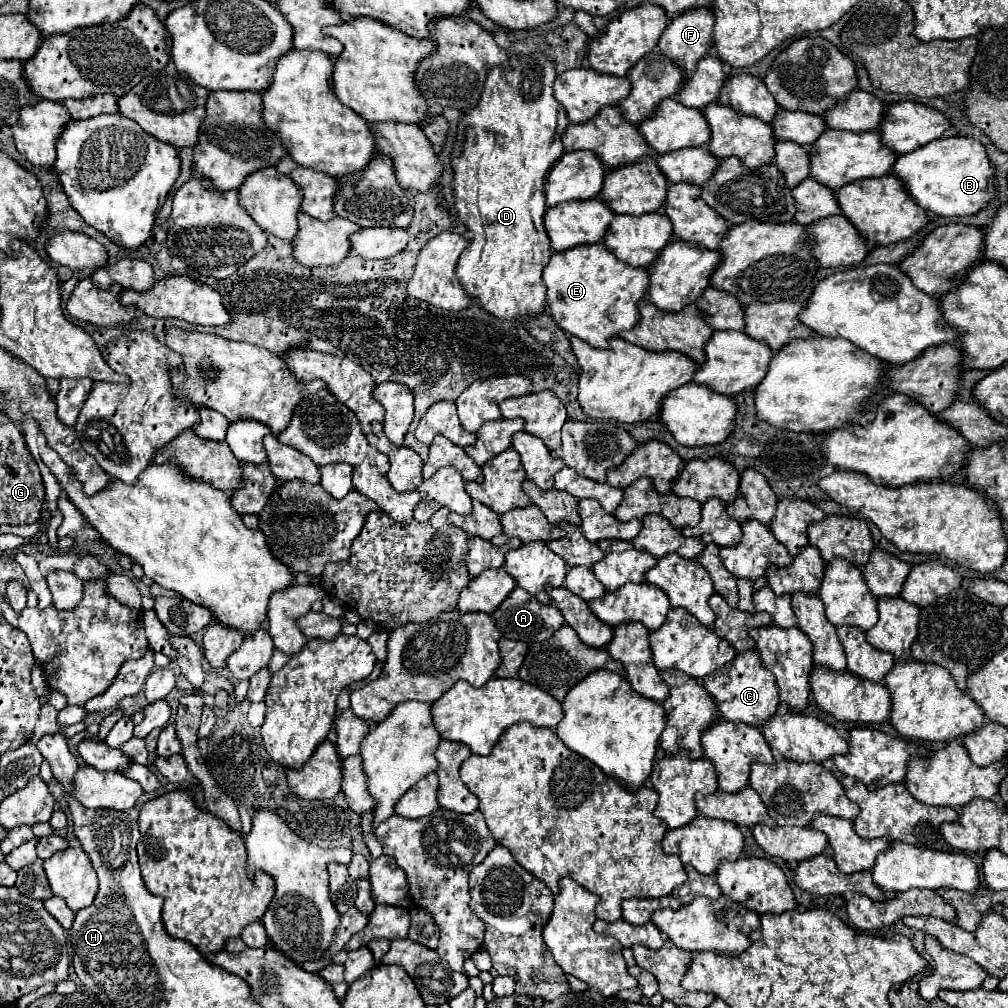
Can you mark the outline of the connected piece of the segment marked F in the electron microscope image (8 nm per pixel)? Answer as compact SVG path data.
M710 8L684 12L670 20L658 42L658 48L672 58L686 76L690 76L696 70L698 60L708 56L712 50L712 32L714 14Z

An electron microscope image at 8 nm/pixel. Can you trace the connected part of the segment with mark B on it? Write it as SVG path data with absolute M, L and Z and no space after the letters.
M950 136L950 138L940 138L934 142L928 142L926 146L908 152L904 156L898 156L896 168L892 170L906 186L906 190L912 194L912 198L928 212L934 212L938 216L954 218L954 216L974 216L980 210L984 210L998 194L996 190L996 180L994 180L994 164L990 162L990 156L984 148L982 142L968 138L968 136Z

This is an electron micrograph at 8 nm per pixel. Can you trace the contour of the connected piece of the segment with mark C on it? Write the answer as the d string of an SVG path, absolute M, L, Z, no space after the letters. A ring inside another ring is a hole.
M746 650L738 654L730 664L726 664L726 668L720 668L718 672L706 676L704 686L714 698L718 714L724 720L734 720L734 722L738 720L750 726L762 726L778 710L780 700L778 700L778 686L774 674L768 668L764 668L756 650Z

